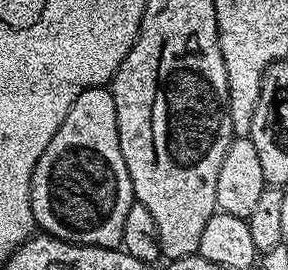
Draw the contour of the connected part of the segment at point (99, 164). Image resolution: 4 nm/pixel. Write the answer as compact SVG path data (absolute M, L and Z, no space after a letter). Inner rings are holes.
M92 87L76 95L76 103L68 107L68 115L64 115L60 131L52 135L52 143L44 147L44 155L40 155L32 171L30 202L34 224L45 236L77 245L91 245L105 249L116 249L121 246L128 207L132 207L136 202L128 167L124 167L124 155L120 155L116 103L109 88Z

